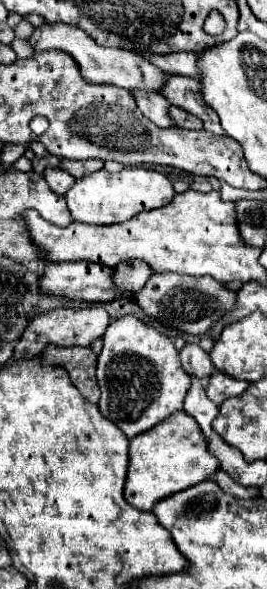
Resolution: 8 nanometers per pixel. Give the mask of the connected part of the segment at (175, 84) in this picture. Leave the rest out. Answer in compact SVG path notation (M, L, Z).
M169 75L165 85L161 87L161 95L171 103L187 113L193 113L199 117L205 125L207 131L221 135L223 129L219 127L219 117L199 99L199 81L193 77L183 77L183 75Z

